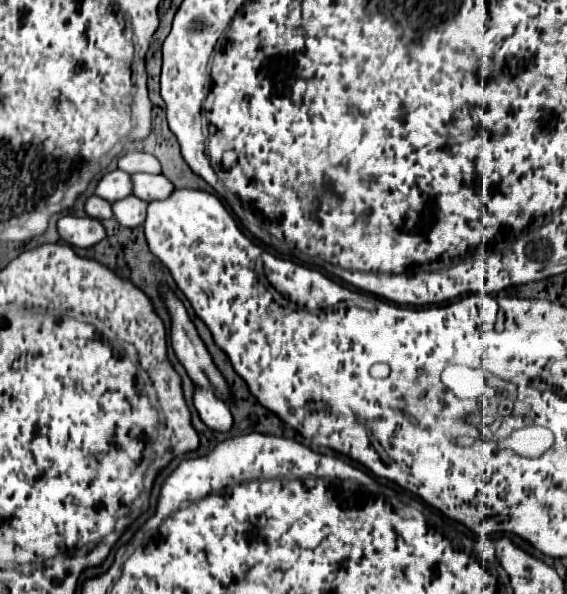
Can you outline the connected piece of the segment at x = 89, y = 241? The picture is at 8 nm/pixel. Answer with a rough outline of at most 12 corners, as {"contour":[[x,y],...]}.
{"contour":[[59,218],[61,238],[77,248],[95,246],[105,228],[95,218]]}

